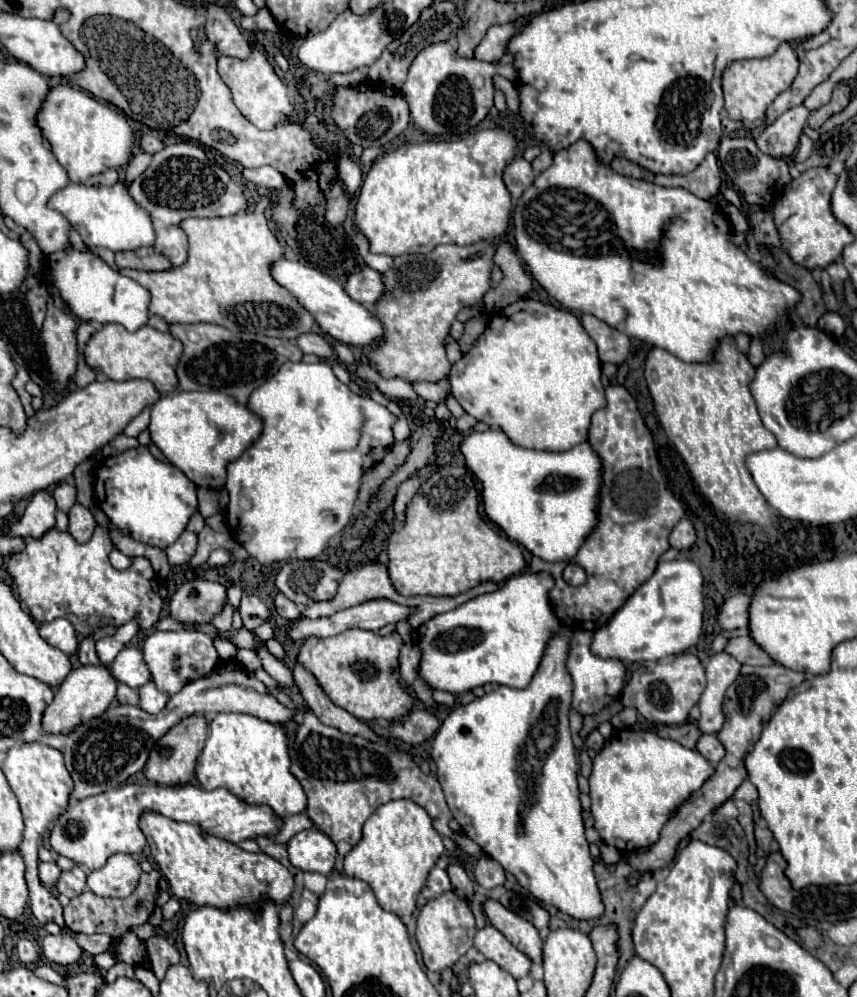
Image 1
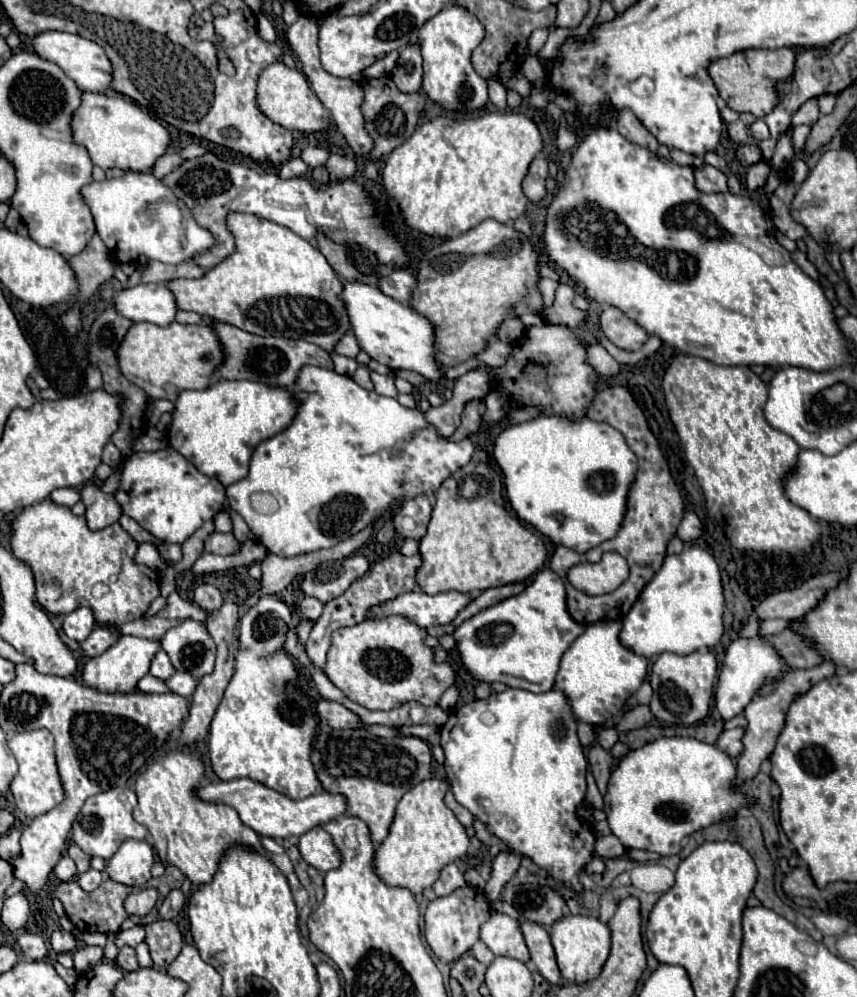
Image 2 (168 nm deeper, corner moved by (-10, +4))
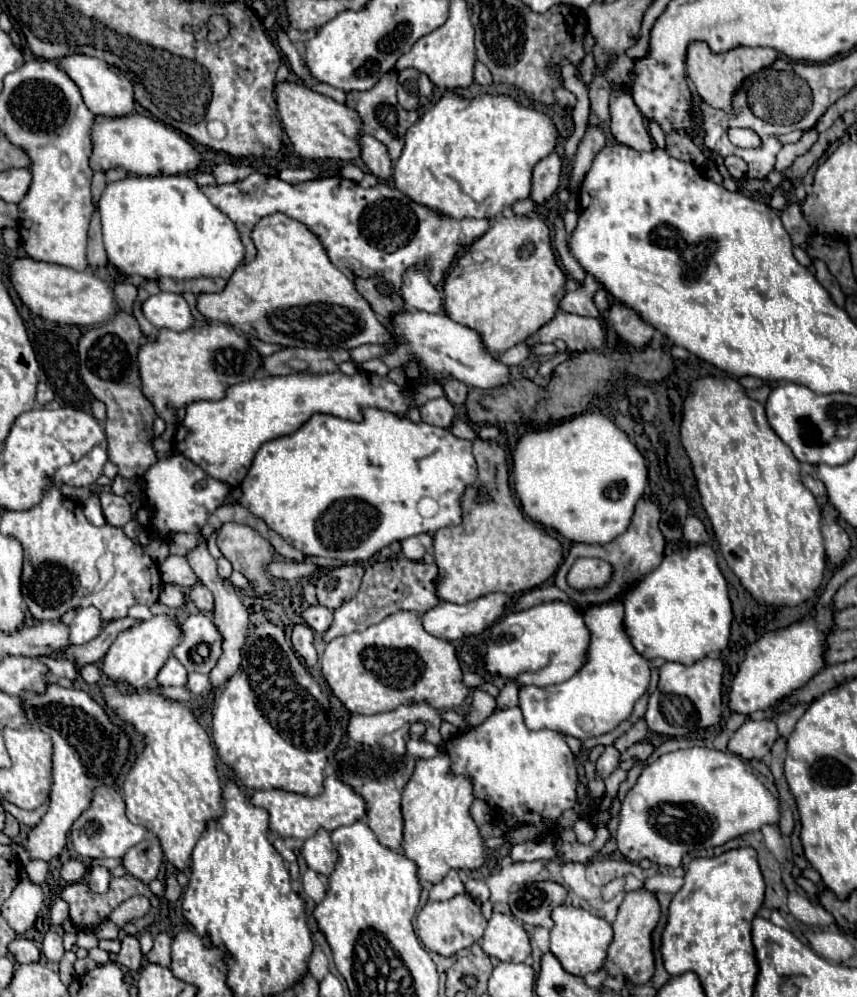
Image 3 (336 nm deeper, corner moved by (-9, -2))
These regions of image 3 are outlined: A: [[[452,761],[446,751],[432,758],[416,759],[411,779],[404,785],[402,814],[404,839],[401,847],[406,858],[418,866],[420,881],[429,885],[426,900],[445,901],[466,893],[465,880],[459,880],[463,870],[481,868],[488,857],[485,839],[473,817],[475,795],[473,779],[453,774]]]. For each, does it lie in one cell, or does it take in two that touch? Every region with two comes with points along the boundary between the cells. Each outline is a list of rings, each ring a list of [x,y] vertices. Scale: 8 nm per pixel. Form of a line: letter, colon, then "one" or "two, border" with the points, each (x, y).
A: two, border (461, 872), (452, 868), (439, 881), (429, 886)

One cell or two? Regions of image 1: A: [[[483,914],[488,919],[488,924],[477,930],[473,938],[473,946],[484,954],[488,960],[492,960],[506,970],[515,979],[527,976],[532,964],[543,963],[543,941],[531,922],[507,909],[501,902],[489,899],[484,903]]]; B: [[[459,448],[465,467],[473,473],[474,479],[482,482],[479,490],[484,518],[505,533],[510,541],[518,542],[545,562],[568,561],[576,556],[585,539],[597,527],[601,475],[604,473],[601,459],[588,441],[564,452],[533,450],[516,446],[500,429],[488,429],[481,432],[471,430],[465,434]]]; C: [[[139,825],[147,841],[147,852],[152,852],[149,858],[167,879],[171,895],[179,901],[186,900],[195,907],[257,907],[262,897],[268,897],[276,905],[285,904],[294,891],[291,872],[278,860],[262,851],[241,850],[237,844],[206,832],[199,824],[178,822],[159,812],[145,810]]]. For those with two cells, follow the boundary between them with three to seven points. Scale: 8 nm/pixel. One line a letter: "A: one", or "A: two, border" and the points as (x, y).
A: two, border (488, 923), (491, 923), (533, 963)
B: one
C: one

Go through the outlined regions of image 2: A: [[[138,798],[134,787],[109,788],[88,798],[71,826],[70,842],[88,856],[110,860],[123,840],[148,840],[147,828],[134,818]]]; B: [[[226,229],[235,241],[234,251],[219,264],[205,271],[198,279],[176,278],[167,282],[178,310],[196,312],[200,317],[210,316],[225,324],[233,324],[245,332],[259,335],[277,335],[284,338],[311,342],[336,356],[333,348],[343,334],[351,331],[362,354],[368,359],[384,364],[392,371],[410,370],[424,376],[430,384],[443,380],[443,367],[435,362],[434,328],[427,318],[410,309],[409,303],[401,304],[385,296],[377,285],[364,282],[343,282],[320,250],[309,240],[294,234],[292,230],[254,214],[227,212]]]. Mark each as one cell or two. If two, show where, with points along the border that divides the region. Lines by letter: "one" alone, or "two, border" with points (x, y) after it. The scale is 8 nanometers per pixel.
A: one
B: two, border (344, 282), (341, 285), (338, 296), (345, 310), (350, 330)

